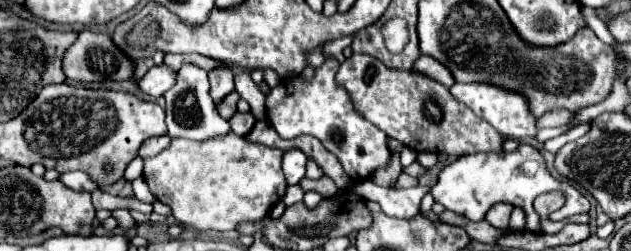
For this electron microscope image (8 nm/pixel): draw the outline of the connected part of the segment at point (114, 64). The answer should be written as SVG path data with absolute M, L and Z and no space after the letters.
M89 30L81 32L63 56L63 72L67 80L75 82L107 82L107 80L123 82L133 76L133 70L135 64L131 64L131 60L119 48L115 48L115 44L107 34L97 34Z

